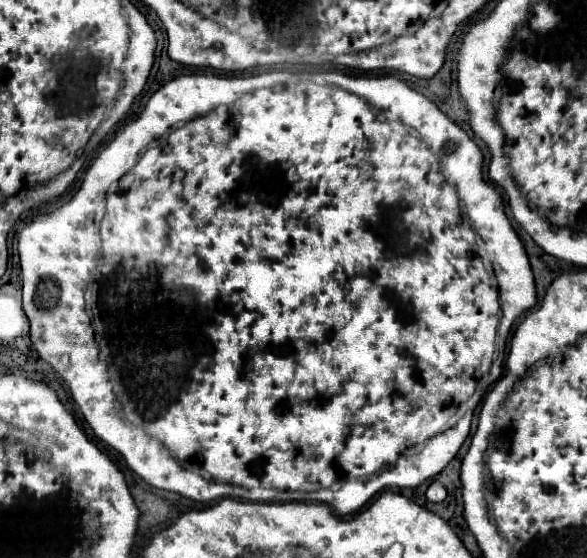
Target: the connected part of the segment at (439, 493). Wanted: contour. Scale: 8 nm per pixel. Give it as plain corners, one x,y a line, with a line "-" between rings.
432,481
432,485
430,485
428,491
426,491
426,497
428,497
428,501
440,503
440,501
446,497
446,489
444,489
444,485
442,485
440,481

